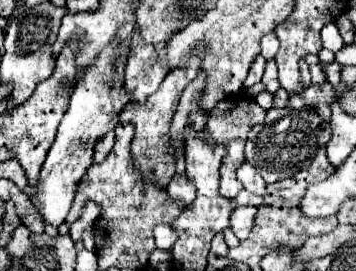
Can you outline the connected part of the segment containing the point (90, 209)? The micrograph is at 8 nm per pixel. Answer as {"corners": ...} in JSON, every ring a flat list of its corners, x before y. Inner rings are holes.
{"corners":[[89,203,89,205,83,209,81,217,71,225,71,231,69,231,71,239,73,239,73,241,79,241,81,235,83,235,83,231,85,231,97,217,99,217,99,207,97,207,95,203]]}

